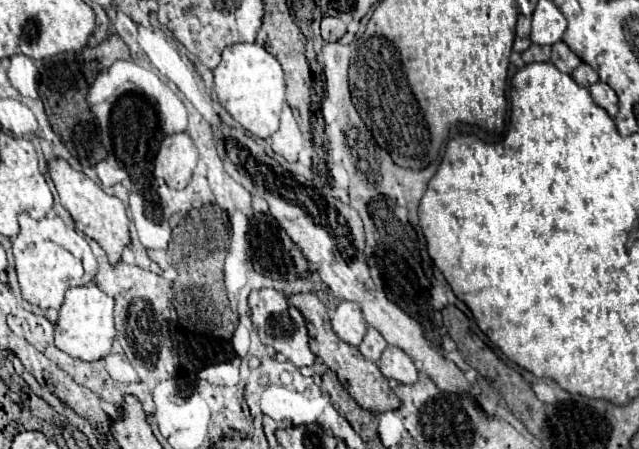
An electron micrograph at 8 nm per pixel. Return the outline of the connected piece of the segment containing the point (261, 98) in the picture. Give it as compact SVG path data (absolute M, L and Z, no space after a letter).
M235 43L225 47L221 63L213 69L213 89L227 113L251 135L267 139L279 127L281 105L287 103L285 72L279 61L257 43Z

